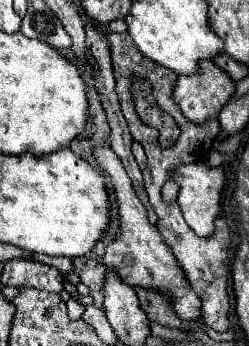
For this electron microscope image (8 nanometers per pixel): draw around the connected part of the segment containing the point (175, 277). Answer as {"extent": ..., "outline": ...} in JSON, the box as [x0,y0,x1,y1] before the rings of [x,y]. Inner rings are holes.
{"extent":[95,144,201,320],"outline":[[[103,144],[95,148],[95,158],[97,164],[101,166],[101,170],[109,172],[113,178],[113,190],[117,194],[117,202],[119,202],[119,214],[121,214],[121,234],[117,240],[113,240],[107,246],[107,254],[103,258],[105,266],[113,272],[117,272],[117,276],[127,282],[129,286],[141,286],[145,290],[155,290],[165,294],[169,300],[173,300],[173,310],[181,320],[197,320],[201,318],[201,298],[199,294],[189,286],[189,280],[185,276],[185,272],[181,270],[181,266],[177,264],[171,248],[165,244],[163,236],[159,234],[157,226],[151,224],[147,220],[147,210],[141,204],[141,200],[137,198],[135,190],[131,188],[129,176],[125,174],[125,168],[121,166],[121,160],[117,158],[117,154],[113,154],[113,150]],[[131,252],[135,256],[135,262],[131,266],[123,264],[123,256]]]}

